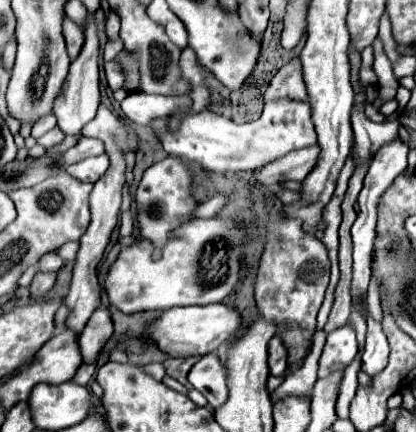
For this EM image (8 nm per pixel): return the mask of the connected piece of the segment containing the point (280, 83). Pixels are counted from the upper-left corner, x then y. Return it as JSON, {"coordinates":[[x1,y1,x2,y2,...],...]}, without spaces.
{"coordinates":[[293,59,289,65,281,67,277,75,271,79,265,95,265,103,277,99,293,99,293,101,307,101,307,89,301,79,301,61]]}

